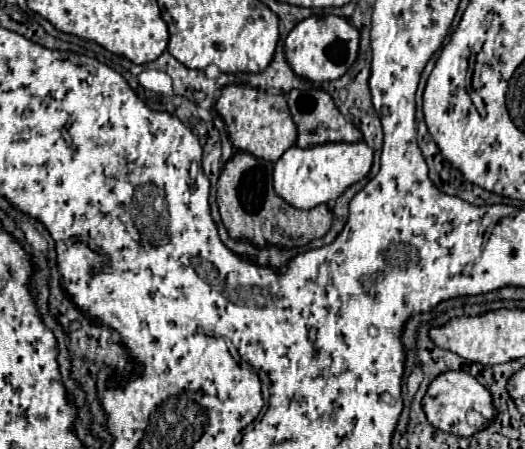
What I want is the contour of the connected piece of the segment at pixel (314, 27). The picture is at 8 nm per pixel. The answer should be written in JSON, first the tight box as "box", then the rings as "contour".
{"box":[286,16,358,82],"contour":[[[310,16],[302,22],[298,22],[292,32],[286,38],[286,60],[294,74],[300,78],[312,80],[312,82],[330,82],[334,78],[340,78],[356,60],[358,54],[358,30],[340,16],[324,16],[316,18]]]}

